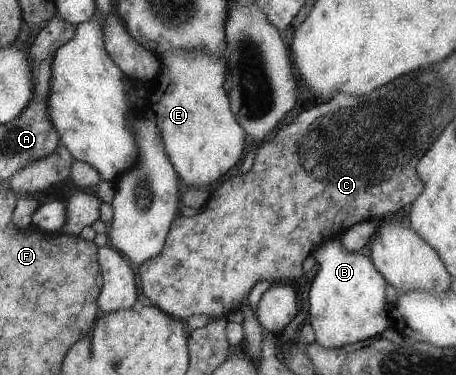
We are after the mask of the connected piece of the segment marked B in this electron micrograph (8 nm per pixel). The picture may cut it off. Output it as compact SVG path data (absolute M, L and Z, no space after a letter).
M339 236L326 240L312 253L319 266L307 293L307 323L313 329L314 342L323 349L339 349L365 339L380 335L389 324L389 303L385 296L385 281L375 270L371 261L359 253L346 251Z

